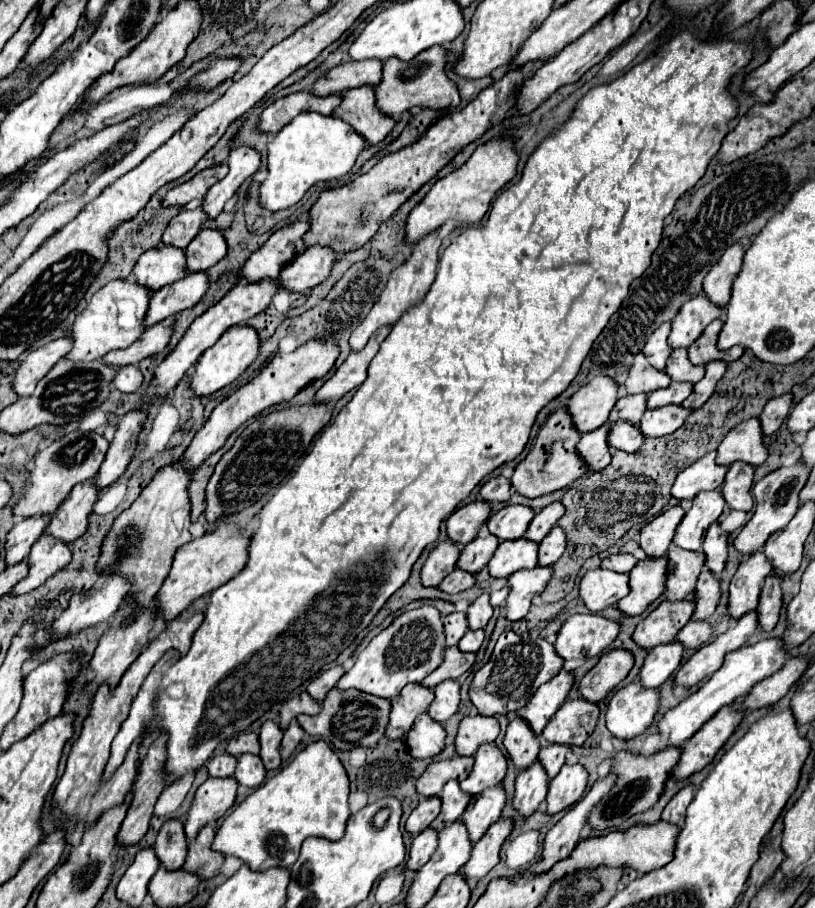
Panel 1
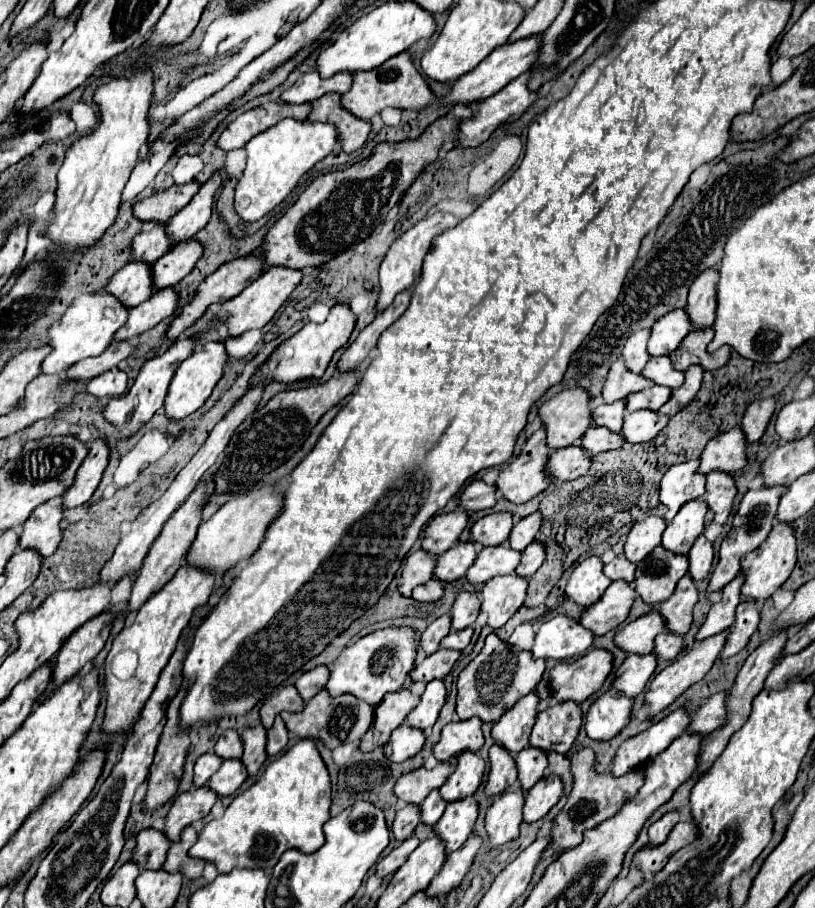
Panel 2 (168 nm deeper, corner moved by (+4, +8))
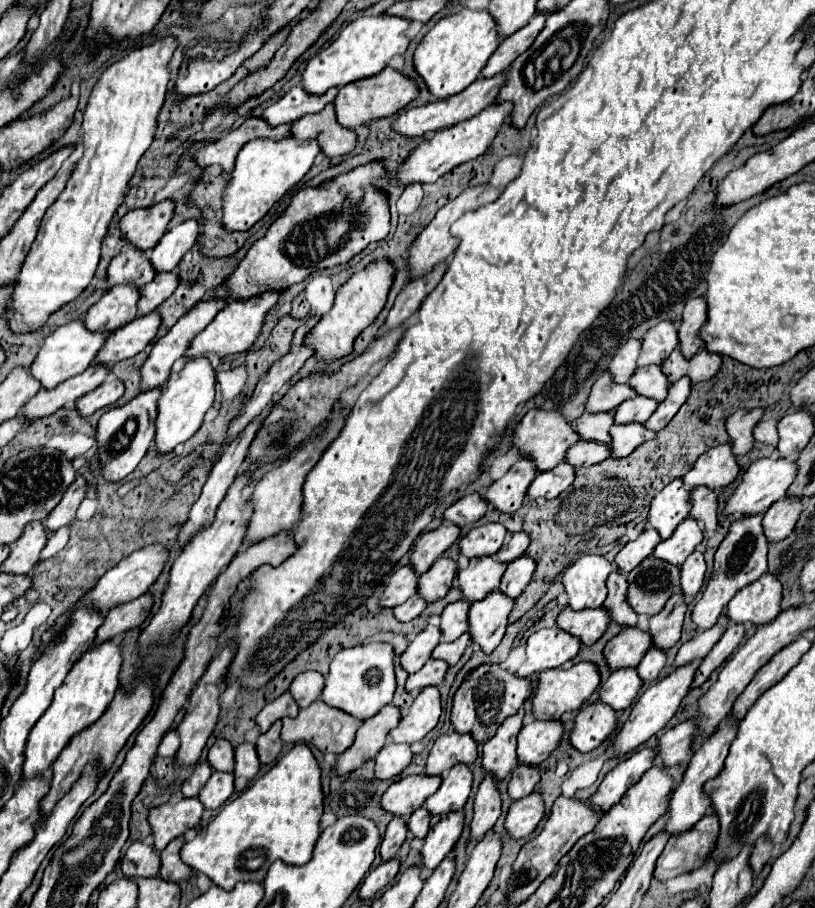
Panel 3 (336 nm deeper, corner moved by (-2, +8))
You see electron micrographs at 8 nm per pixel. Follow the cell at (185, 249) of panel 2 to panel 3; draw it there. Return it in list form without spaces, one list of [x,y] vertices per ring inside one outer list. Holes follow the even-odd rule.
[[[162,272],[150,284],[142,286],[138,300],[138,316],[154,312],[174,292],[176,286],[178,286],[176,272]]]

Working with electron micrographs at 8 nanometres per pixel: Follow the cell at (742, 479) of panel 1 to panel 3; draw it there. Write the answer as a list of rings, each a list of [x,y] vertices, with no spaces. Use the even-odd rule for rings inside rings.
[[[692,488],[690,490],[690,518],[704,522],[704,532],[710,536],[718,528],[718,504],[716,494],[710,488]]]

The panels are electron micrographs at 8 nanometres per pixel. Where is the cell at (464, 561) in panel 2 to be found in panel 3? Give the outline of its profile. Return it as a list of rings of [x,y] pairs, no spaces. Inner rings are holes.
[[[438,558],[428,572],[424,572],[418,578],[418,594],[424,602],[436,602],[444,598],[452,586],[452,580],[456,576],[456,564],[454,560]]]

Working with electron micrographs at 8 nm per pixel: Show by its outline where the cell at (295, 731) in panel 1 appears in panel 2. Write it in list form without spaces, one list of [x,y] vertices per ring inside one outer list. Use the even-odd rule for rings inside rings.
[[[278,716],[276,722],[274,722],[274,726],[268,730],[268,746],[266,746],[268,756],[270,758],[278,756],[284,750],[286,744],[288,744],[288,728],[286,728],[284,720]]]

